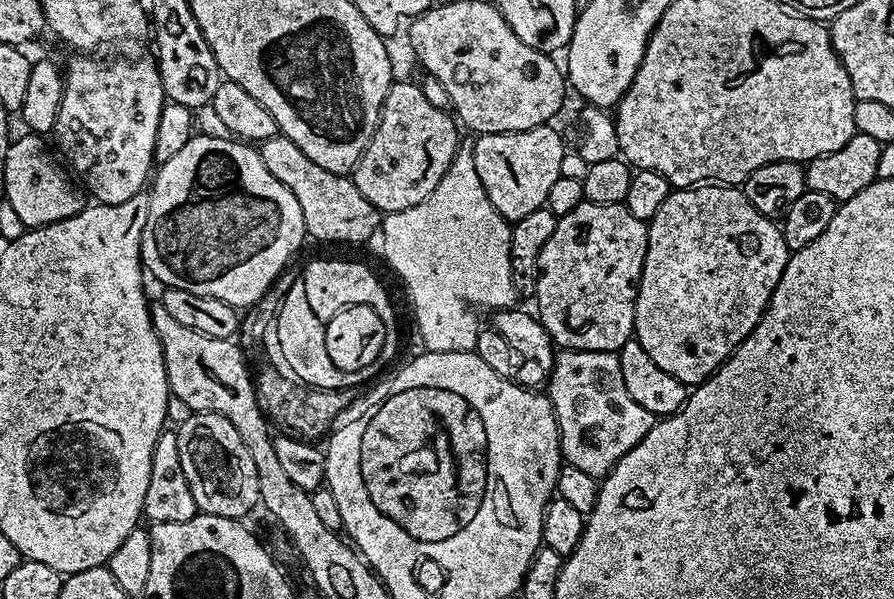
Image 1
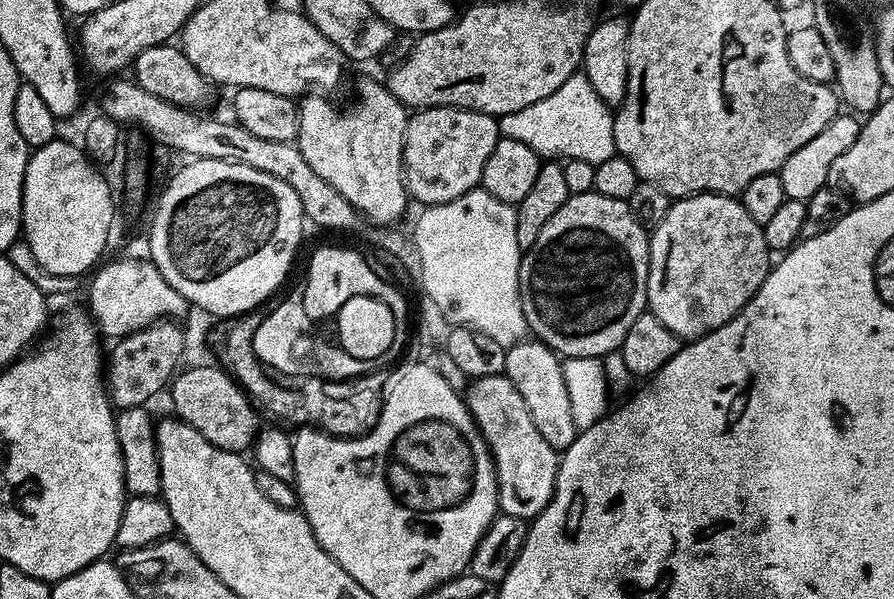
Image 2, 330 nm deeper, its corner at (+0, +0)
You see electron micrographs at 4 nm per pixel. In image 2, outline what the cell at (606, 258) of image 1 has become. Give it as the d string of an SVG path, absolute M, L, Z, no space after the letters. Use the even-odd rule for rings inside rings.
M595 190L587 191L580 192L577 196L576 193L569 195L567 202L562 206L562 210L558 210L558 214L554 214L554 218L550 218L550 222L546 222L546 226L542 226L542 231L538 233L538 238L534 238L534 246L527 248L520 257L520 301L522 302L522 310L526 314L526 322L531 335L535 339L541 340L542 343L547 344L553 352L564 358L570 356L605 358L604 356L610 355L611 352L613 355L626 338L630 326L634 326L634 322L648 307L649 233L638 222L638 218L634 218L628 201L619 200L618 198L606 198Z

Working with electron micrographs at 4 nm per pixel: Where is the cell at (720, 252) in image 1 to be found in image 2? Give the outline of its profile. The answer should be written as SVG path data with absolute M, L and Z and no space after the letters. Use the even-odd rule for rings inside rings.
M701 192L695 196L685 196L677 199L670 206L670 210L666 214L666 218L662 218L662 222L657 228L651 229L650 239L648 242L648 307L647 311L654 314L654 318L658 318L658 322L662 322L662 326L666 326L666 330L670 330L681 340L681 342L691 342L700 340L706 334L710 334L714 330L718 330L722 326L726 326L737 316L743 308L752 301L754 294L764 284L770 271L770 249L766 246L766 238L764 237L764 229L758 222L754 222L754 218L750 218L750 214L746 214L743 203L735 195L721 194L718 192Z

